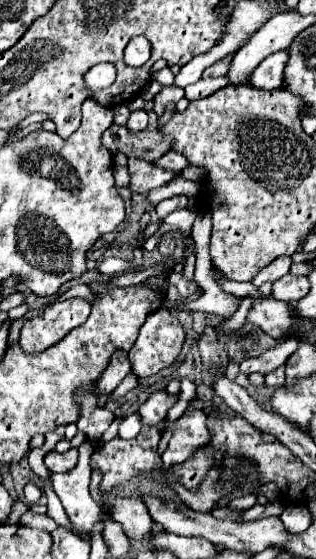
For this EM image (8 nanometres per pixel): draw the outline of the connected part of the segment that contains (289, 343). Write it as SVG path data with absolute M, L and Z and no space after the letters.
M280 340L274 348L270 348L268 352L264 352L262 356L258 358L248 358L240 364L240 372L244 374L252 374L252 372L262 372L262 374L268 374L272 370L276 370L278 366L282 366L288 356L292 352L296 352L300 344L296 344L296 340Z

